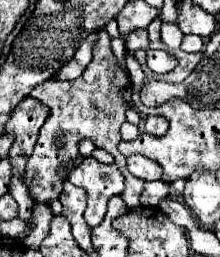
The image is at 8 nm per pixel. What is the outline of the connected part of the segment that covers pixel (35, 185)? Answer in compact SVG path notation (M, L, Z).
M104 29L98 31L98 45L94 45L92 61L84 69L82 77L78 77L74 81L48 79L46 83L34 87L30 95L36 97L38 101L42 101L46 107L50 107L50 113L48 113L48 117L46 117L42 129L40 129L38 143L34 147L34 153L30 155L30 159L26 163L26 173L24 173L24 181L30 187L32 199L42 201L42 203L50 203L52 199L60 197L62 177L56 173L56 167L64 161L76 159L78 143L82 139L90 139L96 147L100 147L100 149L114 155L114 163L126 179L122 199L128 205L128 209L138 209L140 207L138 199L142 195L144 181L140 181L138 177L128 173L126 157L118 150L120 125L126 119L124 117L126 109L132 107L132 99L130 99L132 85L130 85L130 79L128 79L126 71L120 69L120 65L116 63L116 55L110 47L110 35Z

